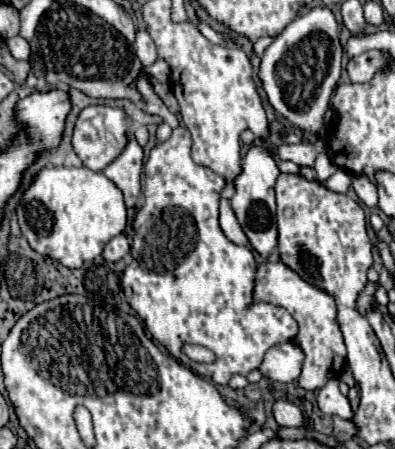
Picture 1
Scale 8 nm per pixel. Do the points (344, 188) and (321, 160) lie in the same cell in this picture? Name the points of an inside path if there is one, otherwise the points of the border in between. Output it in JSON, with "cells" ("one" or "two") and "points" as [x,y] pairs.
{"cells":"two","points":[[322,183],[325,182],[330,176],[332,176],[332,174],[335,174],[336,170],[338,169]]}

